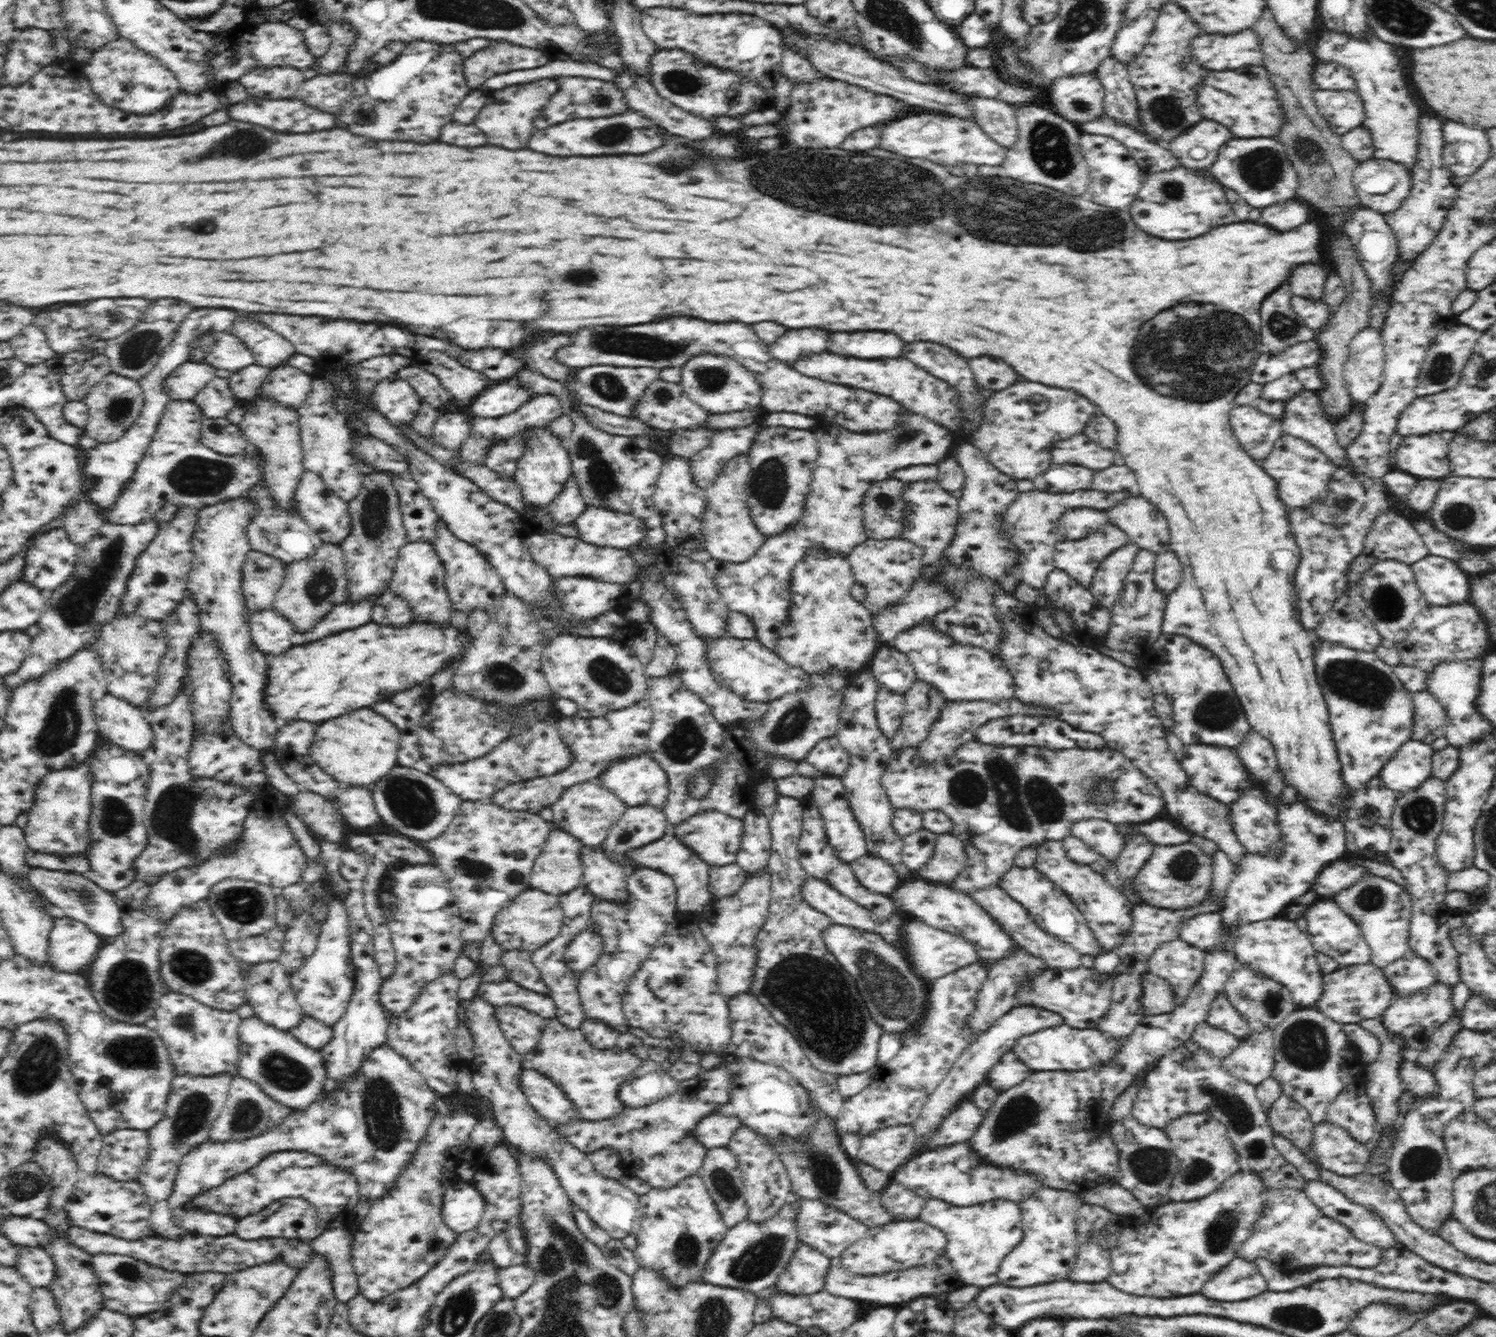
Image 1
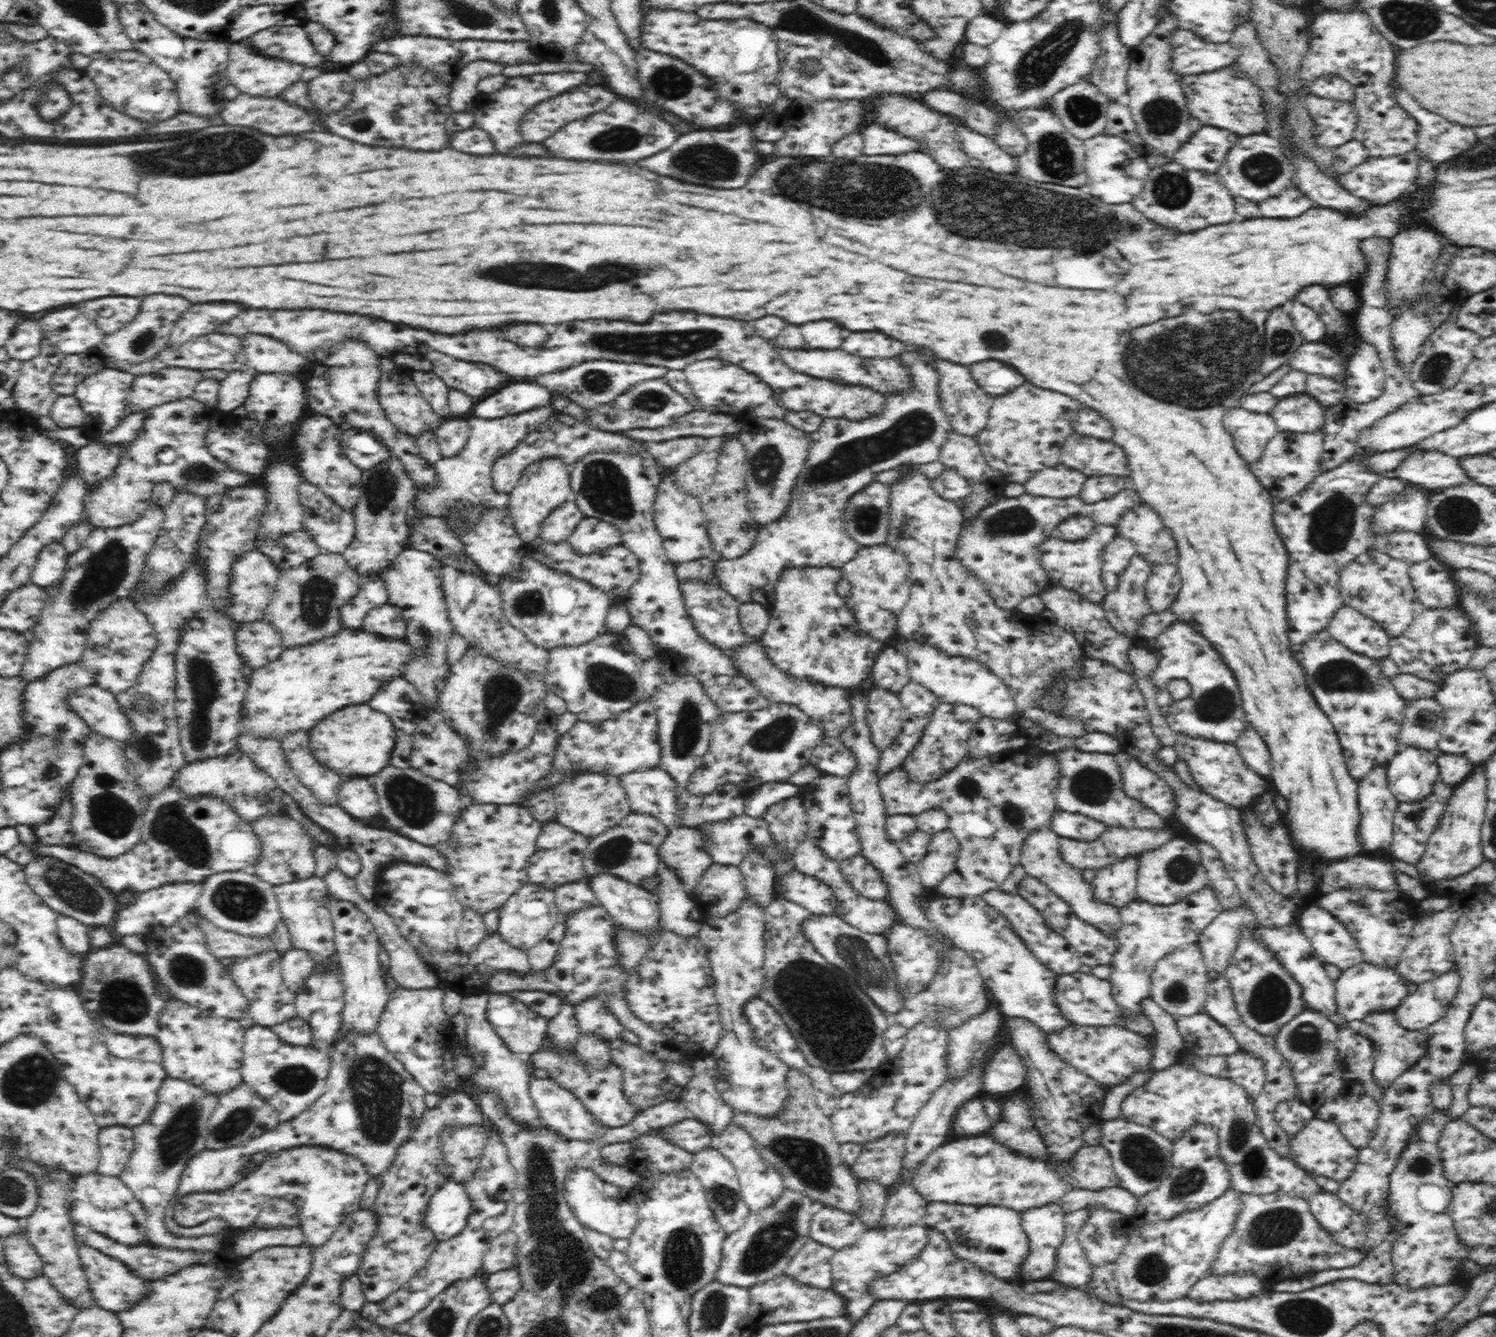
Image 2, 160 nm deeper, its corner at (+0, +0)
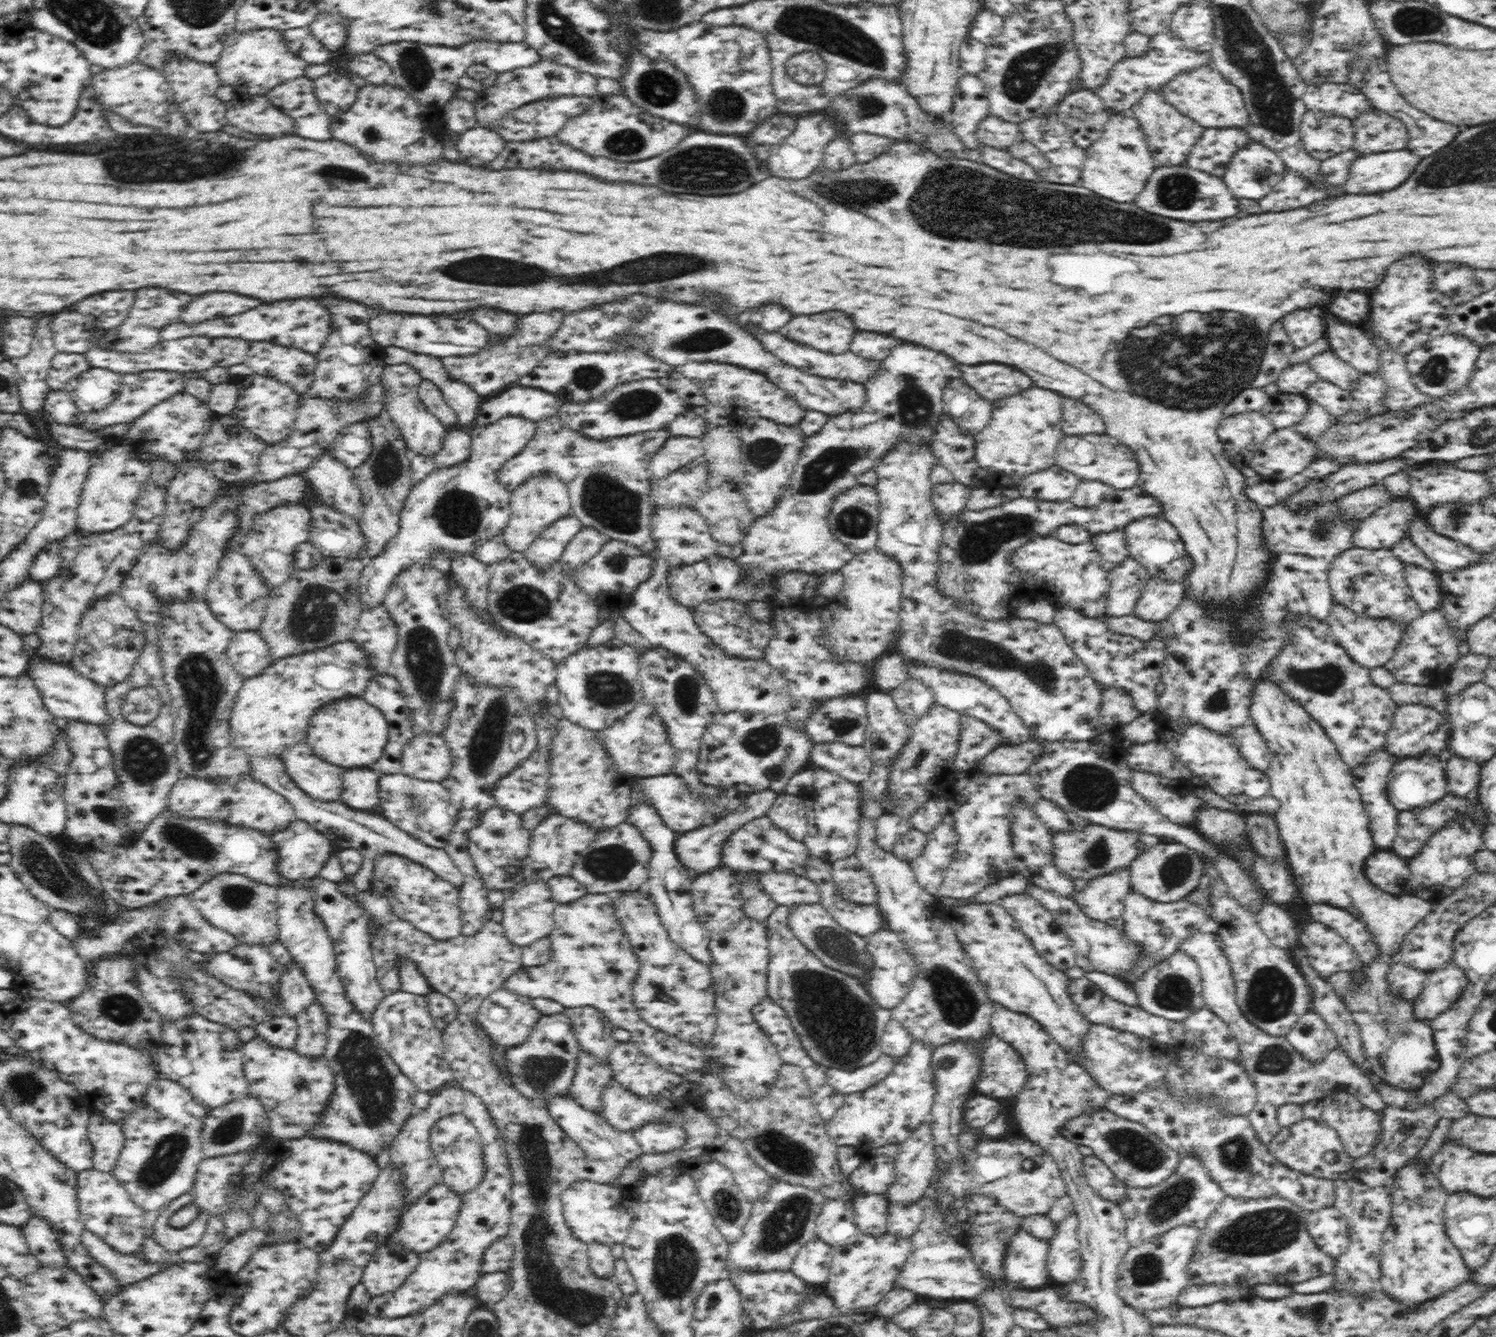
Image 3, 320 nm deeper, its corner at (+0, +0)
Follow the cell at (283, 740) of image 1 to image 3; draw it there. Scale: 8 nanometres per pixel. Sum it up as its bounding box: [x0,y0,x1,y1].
[282,744,344,800]

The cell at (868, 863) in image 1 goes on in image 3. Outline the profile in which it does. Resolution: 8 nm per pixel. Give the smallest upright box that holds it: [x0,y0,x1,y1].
[831,855,878,905]

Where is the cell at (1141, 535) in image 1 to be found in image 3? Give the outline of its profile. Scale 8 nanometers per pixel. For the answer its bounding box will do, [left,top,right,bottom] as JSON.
[1123,516,1194,582]

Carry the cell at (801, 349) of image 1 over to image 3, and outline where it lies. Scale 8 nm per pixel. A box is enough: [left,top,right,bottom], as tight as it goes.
[778,310,856,354]

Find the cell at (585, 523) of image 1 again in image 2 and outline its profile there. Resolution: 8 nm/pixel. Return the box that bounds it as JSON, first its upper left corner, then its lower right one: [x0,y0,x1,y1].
[567,517,622,556]

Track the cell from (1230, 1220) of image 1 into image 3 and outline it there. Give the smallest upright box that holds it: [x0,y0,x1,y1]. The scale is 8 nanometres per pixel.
[1119,1223,1203,1315]

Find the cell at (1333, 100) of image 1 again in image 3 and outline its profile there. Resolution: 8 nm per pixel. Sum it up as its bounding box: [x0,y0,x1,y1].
[1300,110,1355,161]

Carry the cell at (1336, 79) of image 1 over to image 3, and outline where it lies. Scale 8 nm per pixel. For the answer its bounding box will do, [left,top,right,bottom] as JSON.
[1303,83,1373,120]

